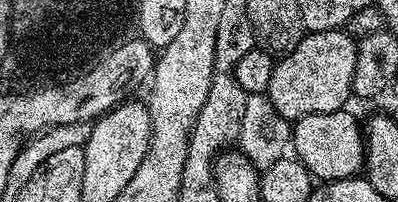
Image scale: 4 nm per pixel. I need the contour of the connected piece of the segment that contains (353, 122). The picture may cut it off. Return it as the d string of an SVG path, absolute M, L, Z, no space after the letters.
M350 111L314 113L295 120L291 150L317 180L350 179L361 174L366 140L361 120L356 120Z

